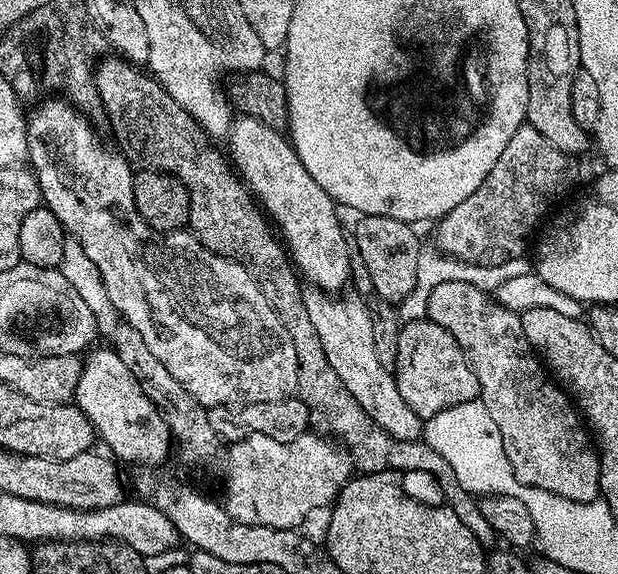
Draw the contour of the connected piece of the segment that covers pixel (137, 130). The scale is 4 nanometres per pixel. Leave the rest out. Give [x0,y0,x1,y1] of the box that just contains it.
[93,54,497,548]

